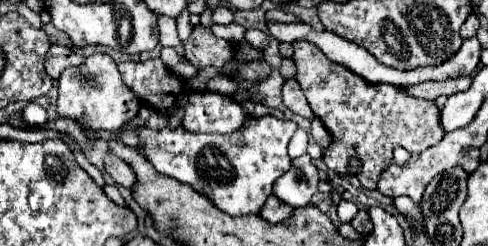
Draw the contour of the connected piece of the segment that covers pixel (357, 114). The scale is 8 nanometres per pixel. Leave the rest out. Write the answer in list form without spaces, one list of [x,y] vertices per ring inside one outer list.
[[[294,41],[296,75],[310,109],[326,125],[332,135],[332,143],[324,149],[324,163],[336,173],[348,173],[348,159],[358,157],[362,161],[362,171],[358,179],[364,189],[376,189],[378,179],[386,167],[392,163],[394,147],[400,145],[410,153],[420,153],[436,145],[444,131],[438,125],[440,109],[432,101],[410,97],[396,85],[368,83],[346,67],[334,65],[326,55],[308,41]]]

